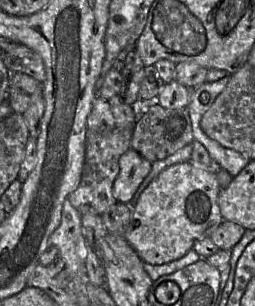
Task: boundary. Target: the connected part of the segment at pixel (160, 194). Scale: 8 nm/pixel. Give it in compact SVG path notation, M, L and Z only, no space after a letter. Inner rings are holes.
M191 161L169 166L139 196L123 237L143 262L162 265L177 260L192 249L196 240L210 237L223 221L218 205L219 191L215 168L200 168Z

